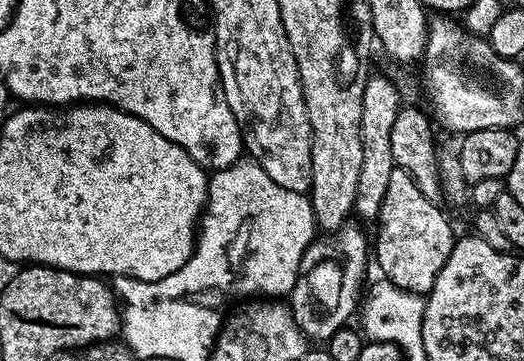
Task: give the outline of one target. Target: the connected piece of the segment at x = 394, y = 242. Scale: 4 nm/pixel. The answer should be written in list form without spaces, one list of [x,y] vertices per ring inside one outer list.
[[[402,169],[395,170],[389,177],[385,197],[381,201],[379,236],[373,239],[373,259],[379,262],[382,278],[414,295],[426,297],[437,281],[437,273],[449,261],[457,232],[451,228],[447,215],[430,199],[428,192],[419,182]]]

